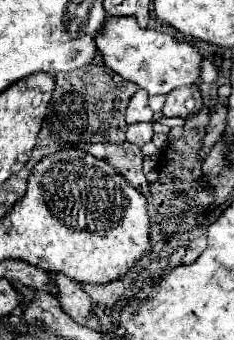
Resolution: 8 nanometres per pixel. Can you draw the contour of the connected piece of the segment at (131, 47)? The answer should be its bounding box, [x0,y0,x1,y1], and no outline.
[96,17,202,95]

